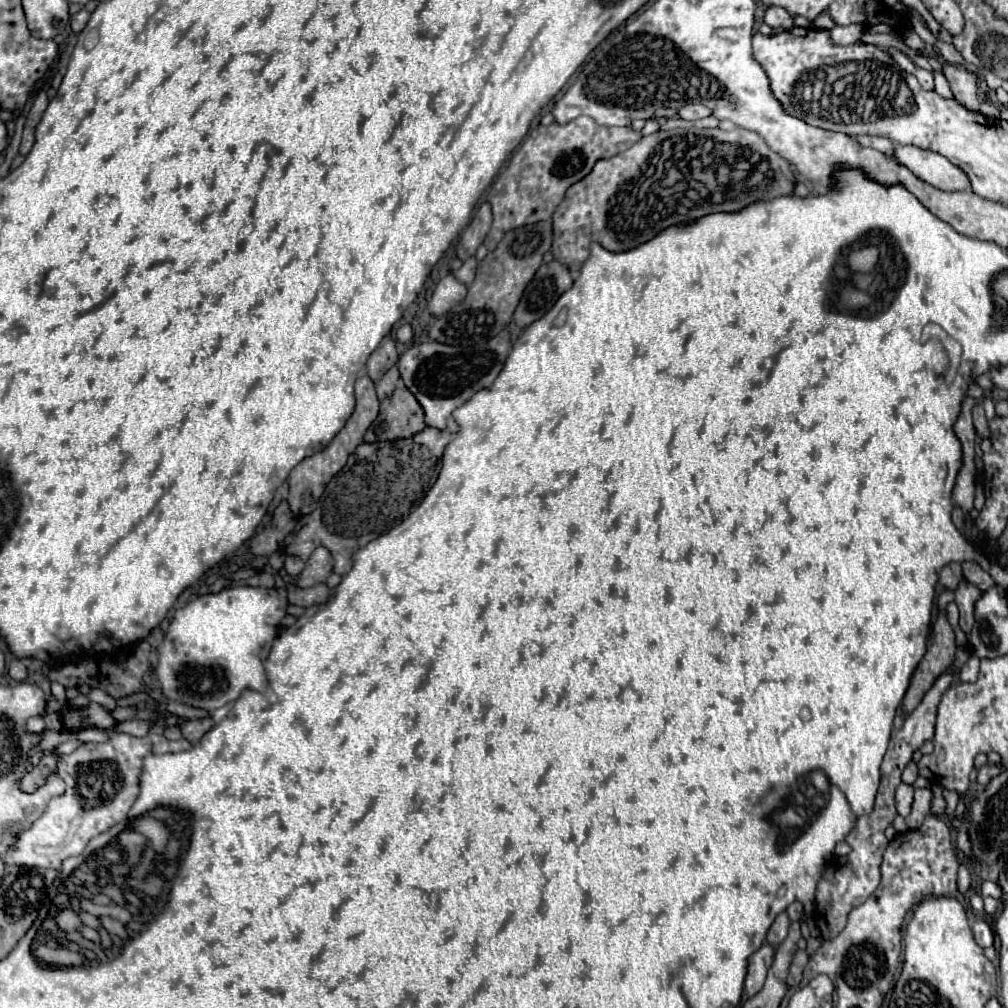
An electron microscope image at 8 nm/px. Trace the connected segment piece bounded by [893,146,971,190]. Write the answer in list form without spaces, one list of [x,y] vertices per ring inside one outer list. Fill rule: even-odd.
[[[897,146],[893,154],[897,162],[903,162],[903,166],[907,166],[913,174],[919,174],[919,178],[923,178],[925,182],[931,182],[931,186],[939,190],[971,188],[967,174],[937,152],[923,150],[917,146]]]

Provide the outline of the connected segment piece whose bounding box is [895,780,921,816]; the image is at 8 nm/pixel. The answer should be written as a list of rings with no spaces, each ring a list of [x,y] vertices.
[[[917,780],[915,784],[899,784],[897,786],[897,794],[895,794],[895,800],[897,800],[897,812],[901,816],[909,816],[911,812],[911,804],[913,804],[913,792],[915,788],[919,788],[921,780]]]

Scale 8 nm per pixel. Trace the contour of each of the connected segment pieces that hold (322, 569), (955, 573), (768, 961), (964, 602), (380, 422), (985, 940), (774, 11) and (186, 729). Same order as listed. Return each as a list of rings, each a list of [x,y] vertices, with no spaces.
[[[321,546],[321,548],[317,548],[317,550],[311,554],[311,558],[307,560],[303,572],[299,574],[297,584],[299,584],[301,588],[311,588],[311,586],[315,586],[315,584],[325,582],[331,572],[333,572],[333,558],[331,558],[329,550]]]
[[[951,562],[947,564],[943,570],[941,570],[941,576],[939,576],[939,582],[949,588],[949,590],[955,590],[959,582],[963,582],[963,570],[961,570],[961,564],[957,562]]]
[[[763,942],[763,946],[749,958],[749,968],[747,968],[747,978],[745,978],[745,992],[747,996],[755,996],[767,978],[767,972],[773,964],[775,958],[775,948],[767,942]]]
[[[963,582],[957,590],[955,590],[955,604],[959,606],[959,628],[969,634],[971,626],[973,626],[973,604],[979,598],[981,590],[977,590],[973,584]]]
[[[403,386],[393,392],[391,398],[383,400],[381,416],[367,430],[365,440],[397,440],[411,438],[425,428],[425,414],[415,396]]]
[[[977,920],[973,924],[973,934],[975,934],[975,942],[981,946],[981,948],[989,948],[993,946],[993,930],[987,922],[983,920]]]
[[[771,6],[771,8],[767,8],[763,20],[765,20],[771,28],[785,28],[785,30],[793,28],[793,16],[791,16],[785,8],[781,8],[781,6]]]
[[[203,718],[203,720],[185,720],[181,724],[181,732],[183,732],[183,738],[189,740],[191,744],[197,744],[199,738],[213,726],[213,720],[211,718]]]

